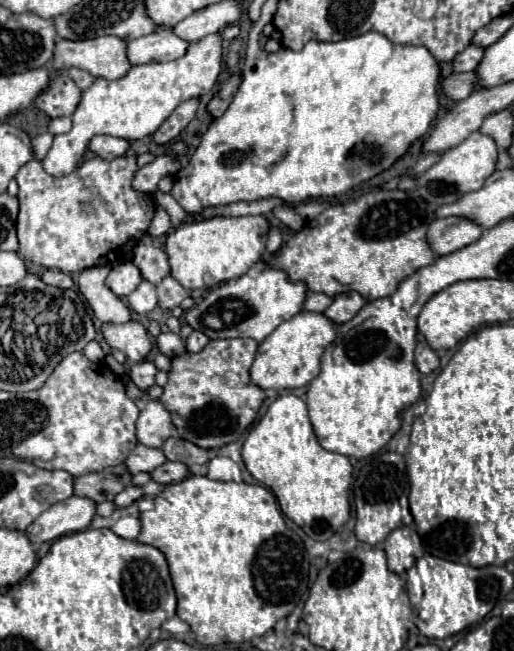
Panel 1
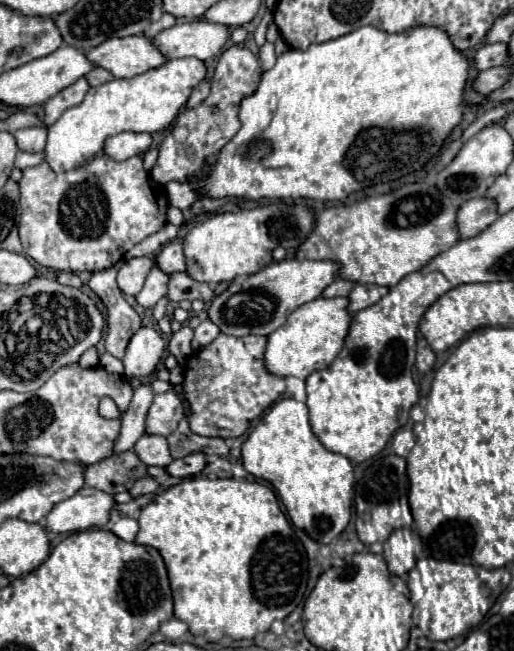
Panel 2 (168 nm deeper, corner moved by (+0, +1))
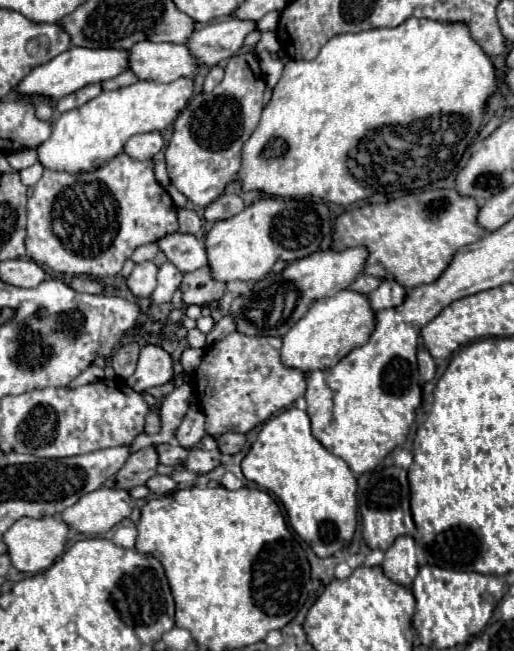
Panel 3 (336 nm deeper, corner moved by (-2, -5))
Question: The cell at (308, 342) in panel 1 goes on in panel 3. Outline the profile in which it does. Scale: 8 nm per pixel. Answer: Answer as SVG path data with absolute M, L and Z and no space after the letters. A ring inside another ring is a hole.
M341 290L331 298L317 300L311 306L311 310L287 332L287 336L283 338L281 360L285 366L299 368L303 372L333 368L355 346L365 344L373 328L375 328L375 312L369 304L367 294Z

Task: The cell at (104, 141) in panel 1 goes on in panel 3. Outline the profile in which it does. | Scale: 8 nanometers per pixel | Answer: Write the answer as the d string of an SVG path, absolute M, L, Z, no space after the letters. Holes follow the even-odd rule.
M147 132L137 134L125 144L125 152L135 160L147 160L153 158L163 148L163 136L161 132Z

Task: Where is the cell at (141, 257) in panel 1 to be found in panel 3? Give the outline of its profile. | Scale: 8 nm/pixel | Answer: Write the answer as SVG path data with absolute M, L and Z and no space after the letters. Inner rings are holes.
M175 232L175 234L163 236L157 242L157 246L167 256L167 260L171 264L175 264L183 274L193 272L193 270L197 270L197 268L207 264L205 246L193 234Z

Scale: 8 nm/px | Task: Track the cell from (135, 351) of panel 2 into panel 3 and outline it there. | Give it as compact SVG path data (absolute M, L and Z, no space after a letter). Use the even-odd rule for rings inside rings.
M147 344L141 348L139 364L133 376L127 378L127 384L143 392L153 386L163 386L173 380L173 360L159 344Z

